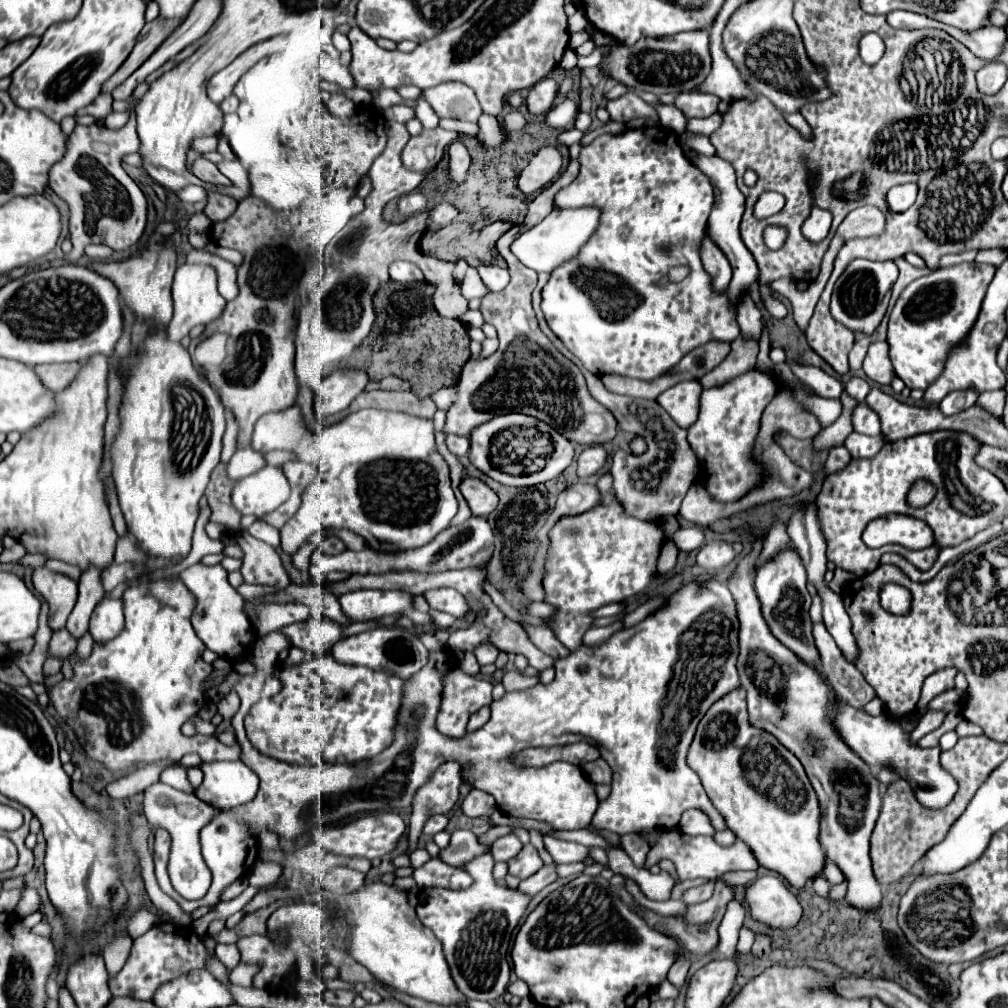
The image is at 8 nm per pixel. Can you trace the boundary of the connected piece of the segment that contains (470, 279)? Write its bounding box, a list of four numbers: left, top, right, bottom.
[464,268,488,300]

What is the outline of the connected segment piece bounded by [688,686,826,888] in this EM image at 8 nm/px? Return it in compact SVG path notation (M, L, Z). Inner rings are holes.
M742 686L716 700L716 704L712 704L712 708L704 714L690 746L688 766L692 766L700 776L708 798L724 816L728 828L752 848L760 866L782 874L796 888L806 886L812 876L822 872L826 856L818 842L820 806L816 804L816 792L810 786L800 760L772 734L750 724L746 712L746 690Z

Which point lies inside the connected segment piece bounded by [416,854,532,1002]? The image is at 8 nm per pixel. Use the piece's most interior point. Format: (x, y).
(475, 926)

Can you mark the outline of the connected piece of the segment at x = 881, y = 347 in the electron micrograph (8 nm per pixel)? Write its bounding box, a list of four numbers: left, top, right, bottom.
[864,342,894,386]

